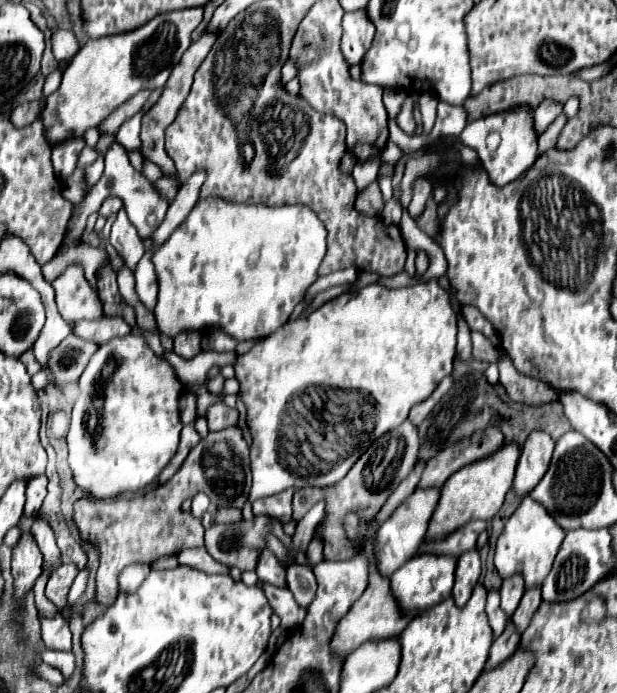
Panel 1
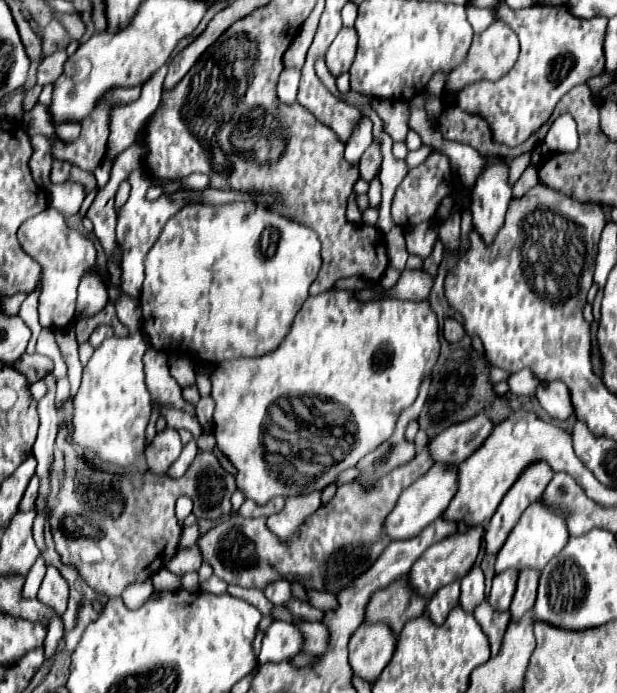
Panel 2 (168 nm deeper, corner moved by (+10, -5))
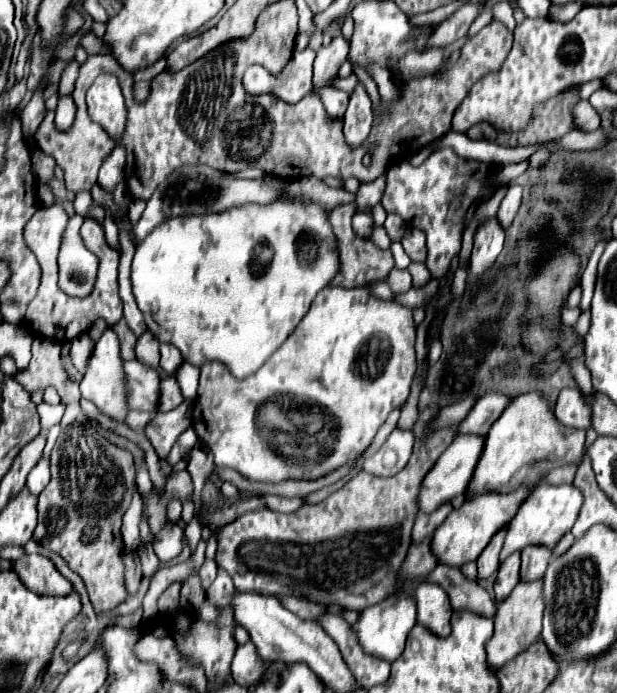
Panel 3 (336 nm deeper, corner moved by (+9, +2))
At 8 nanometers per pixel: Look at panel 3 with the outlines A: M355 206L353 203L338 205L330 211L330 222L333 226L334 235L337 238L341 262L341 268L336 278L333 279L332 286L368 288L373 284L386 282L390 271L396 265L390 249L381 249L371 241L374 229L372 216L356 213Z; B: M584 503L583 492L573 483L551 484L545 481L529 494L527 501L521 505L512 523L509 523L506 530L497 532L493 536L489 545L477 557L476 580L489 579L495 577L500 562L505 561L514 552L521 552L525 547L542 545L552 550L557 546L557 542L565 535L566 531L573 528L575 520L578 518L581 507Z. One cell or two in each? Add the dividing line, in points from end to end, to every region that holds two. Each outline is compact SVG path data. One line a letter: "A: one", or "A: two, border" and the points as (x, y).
A: two, border (355, 212), (351, 217), (352, 230), (358, 236), (370, 240)
B: two, border (506, 530), (499, 552), (500, 561)

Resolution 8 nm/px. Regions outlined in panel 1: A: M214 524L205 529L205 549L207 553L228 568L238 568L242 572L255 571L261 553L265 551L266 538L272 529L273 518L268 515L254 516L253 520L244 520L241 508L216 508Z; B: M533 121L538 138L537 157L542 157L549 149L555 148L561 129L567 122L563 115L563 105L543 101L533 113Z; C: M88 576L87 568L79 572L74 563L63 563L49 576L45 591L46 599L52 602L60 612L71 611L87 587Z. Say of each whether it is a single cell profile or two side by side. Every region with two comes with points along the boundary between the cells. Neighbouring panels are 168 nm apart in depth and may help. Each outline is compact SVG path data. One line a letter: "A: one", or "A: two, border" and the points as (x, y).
A: two, border (242, 518), (235, 522), (214, 524)
B: two, border (562, 114), (549, 126), (539, 138)
C: two, border (79, 572), (71, 582), (64, 605), (65, 609)

